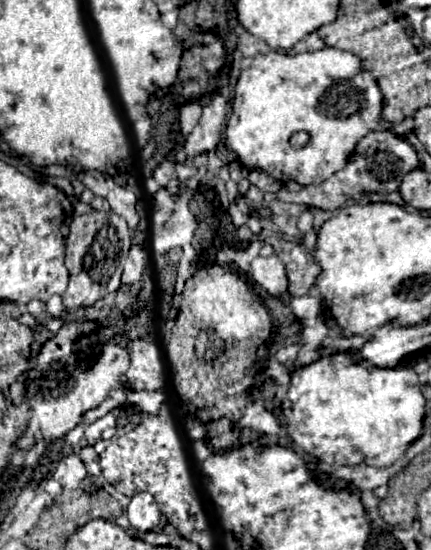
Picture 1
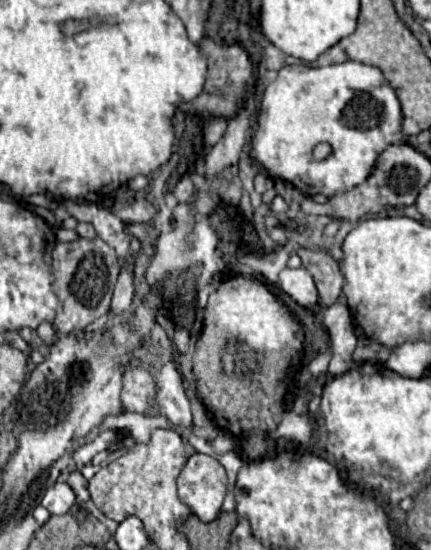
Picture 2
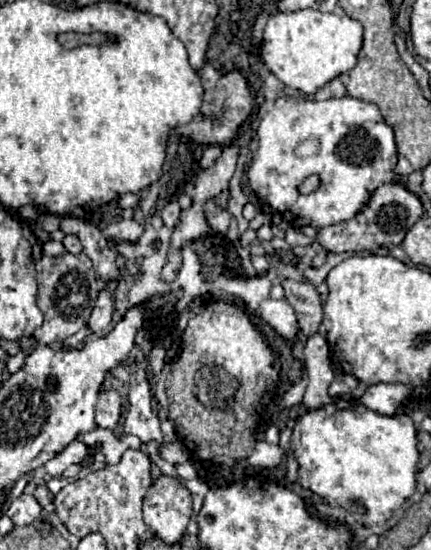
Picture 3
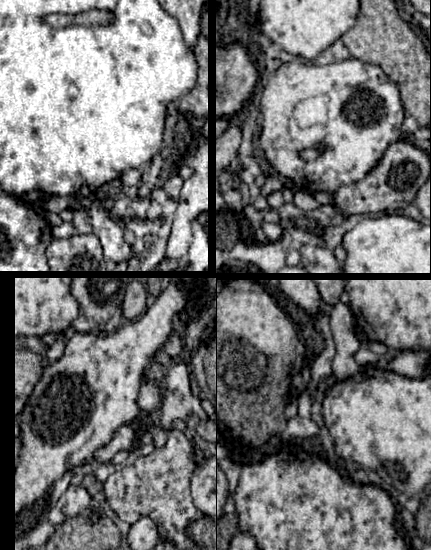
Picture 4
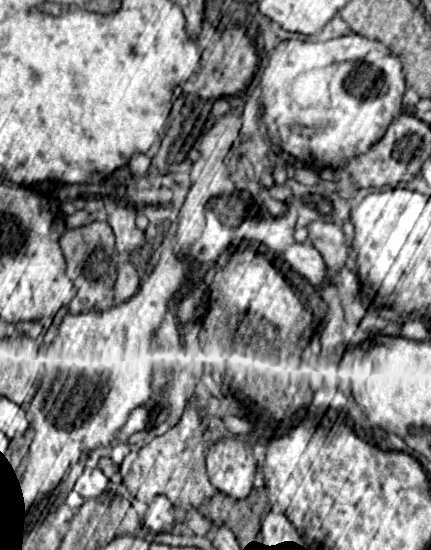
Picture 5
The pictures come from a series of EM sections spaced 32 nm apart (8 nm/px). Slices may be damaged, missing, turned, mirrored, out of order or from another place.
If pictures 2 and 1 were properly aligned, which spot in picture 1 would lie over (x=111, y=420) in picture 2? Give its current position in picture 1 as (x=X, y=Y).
(x=120, y=395)

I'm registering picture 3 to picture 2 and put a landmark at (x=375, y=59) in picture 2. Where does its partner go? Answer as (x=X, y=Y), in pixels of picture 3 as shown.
(x=373, y=96)

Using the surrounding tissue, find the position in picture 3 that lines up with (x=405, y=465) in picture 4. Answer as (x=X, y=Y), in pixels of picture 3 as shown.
(x=371, y=499)

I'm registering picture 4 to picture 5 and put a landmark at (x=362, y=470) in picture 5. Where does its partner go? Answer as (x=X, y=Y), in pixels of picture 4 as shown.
(x=333, y=500)

